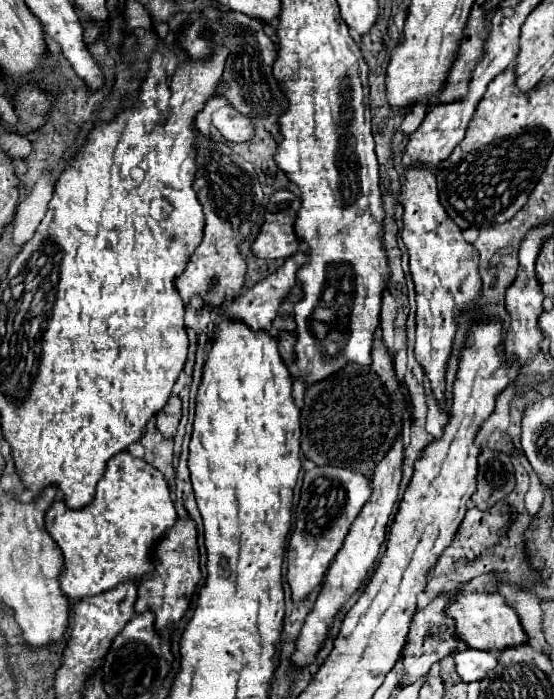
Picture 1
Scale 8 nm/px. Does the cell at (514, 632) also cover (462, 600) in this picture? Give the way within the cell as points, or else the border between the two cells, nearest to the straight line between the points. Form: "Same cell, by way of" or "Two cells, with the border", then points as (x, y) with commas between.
Same cell, by way of (502, 610), (484, 615)

